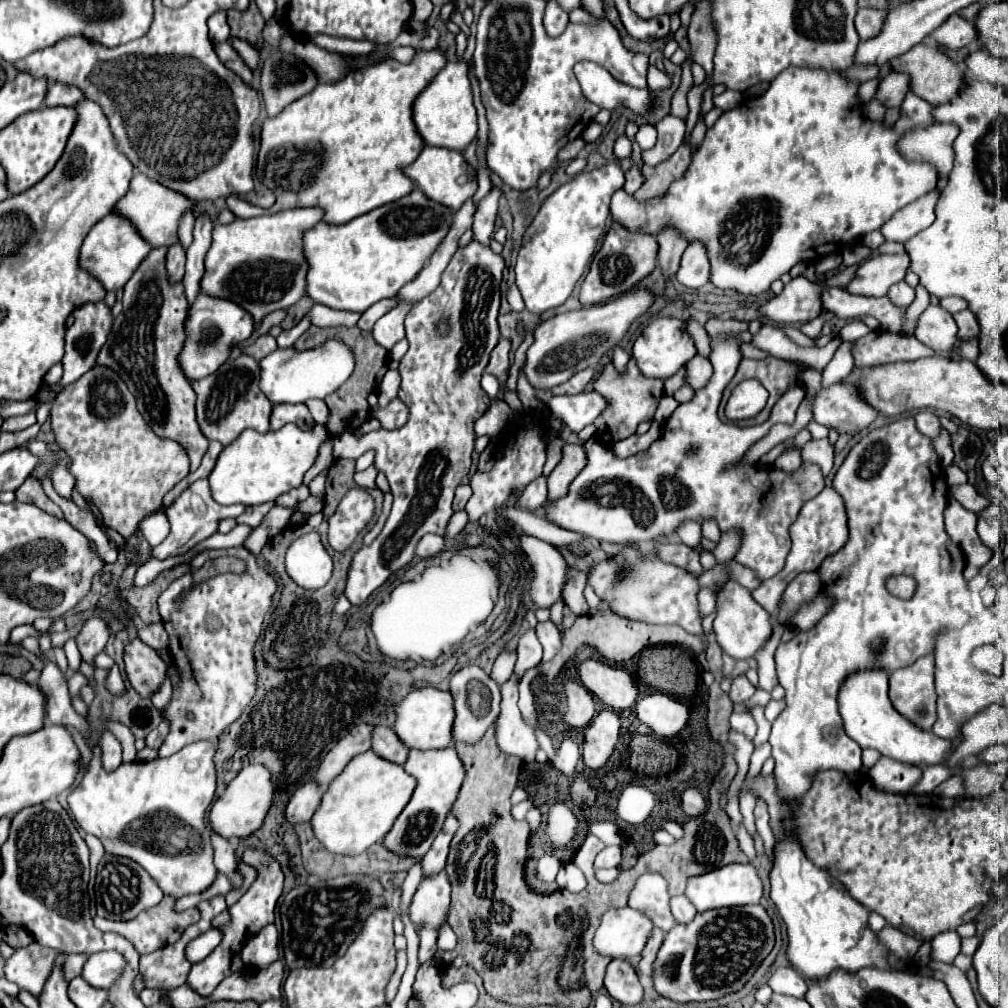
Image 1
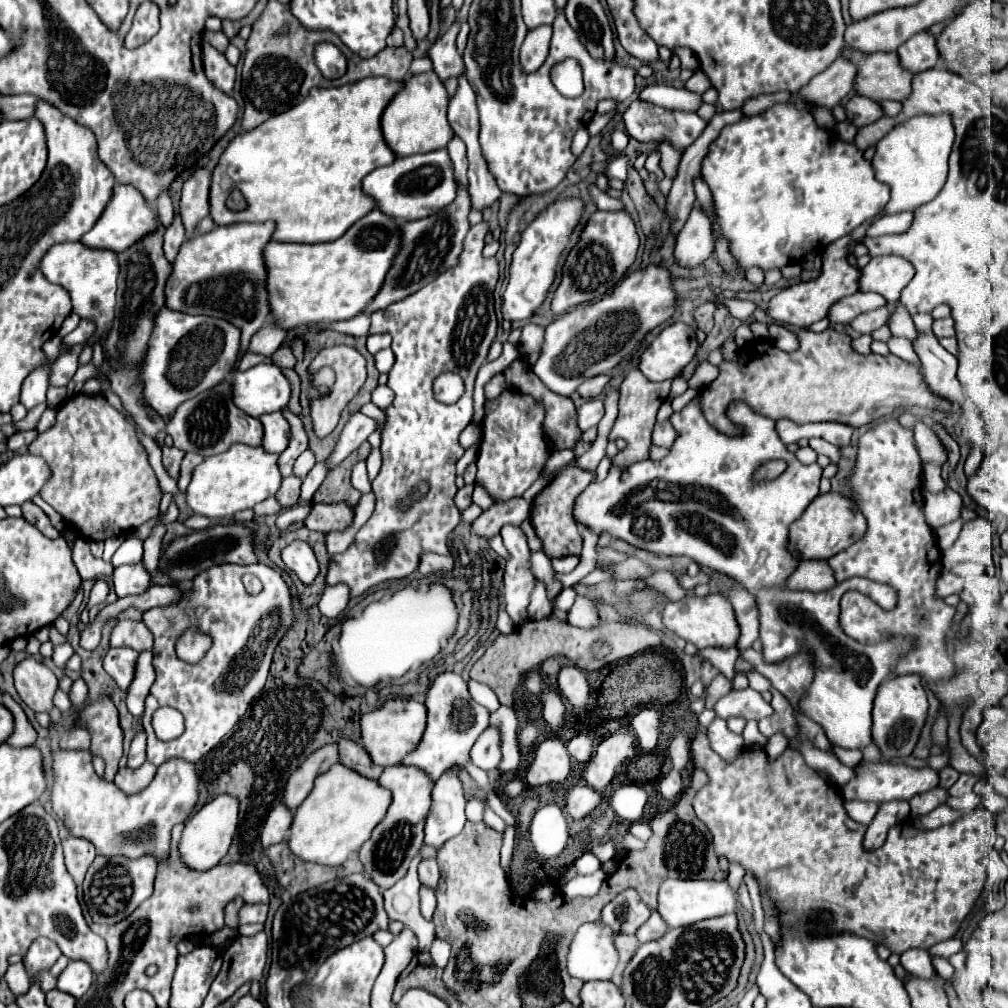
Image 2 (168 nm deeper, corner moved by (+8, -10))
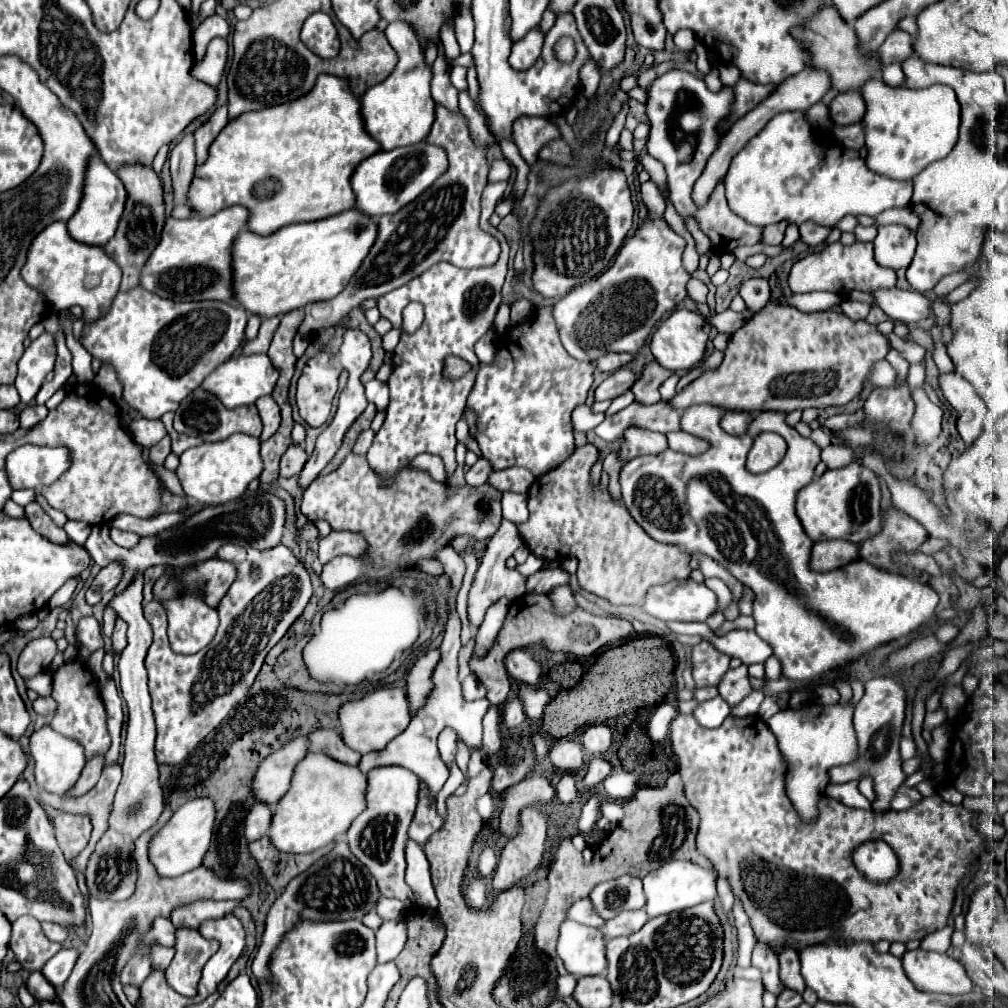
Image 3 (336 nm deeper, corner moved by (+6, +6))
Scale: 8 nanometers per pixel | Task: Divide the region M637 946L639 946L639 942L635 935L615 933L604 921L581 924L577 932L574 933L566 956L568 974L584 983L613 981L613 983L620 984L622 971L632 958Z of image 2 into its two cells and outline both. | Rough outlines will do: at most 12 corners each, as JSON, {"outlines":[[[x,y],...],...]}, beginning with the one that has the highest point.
{"outlines":[[[604,921],[581,924],[567,971],[582,982],[613,981],[615,932]],[[615,933],[613,944],[619,962],[613,983],[620,984],[622,971],[639,946],[635,935]]]}

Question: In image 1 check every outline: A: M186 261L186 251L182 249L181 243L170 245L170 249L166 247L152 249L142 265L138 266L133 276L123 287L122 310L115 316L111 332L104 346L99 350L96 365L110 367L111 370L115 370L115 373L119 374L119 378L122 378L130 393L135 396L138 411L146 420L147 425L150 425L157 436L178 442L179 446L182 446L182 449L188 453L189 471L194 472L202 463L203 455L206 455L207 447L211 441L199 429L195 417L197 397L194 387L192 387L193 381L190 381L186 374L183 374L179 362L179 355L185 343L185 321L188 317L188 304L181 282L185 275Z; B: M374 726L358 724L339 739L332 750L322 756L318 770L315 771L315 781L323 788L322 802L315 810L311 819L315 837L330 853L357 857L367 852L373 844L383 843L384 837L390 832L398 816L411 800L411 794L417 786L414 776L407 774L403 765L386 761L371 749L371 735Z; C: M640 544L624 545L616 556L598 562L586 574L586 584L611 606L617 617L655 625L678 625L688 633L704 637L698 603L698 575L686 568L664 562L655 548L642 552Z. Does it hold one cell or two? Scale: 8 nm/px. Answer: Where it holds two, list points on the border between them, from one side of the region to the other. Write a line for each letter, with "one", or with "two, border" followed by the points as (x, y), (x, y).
A: two, border (167, 249), (164, 259), (165, 277), (171, 284), (180, 282)
B: two, border (370, 749), (354, 755), (324, 790)
C: one

